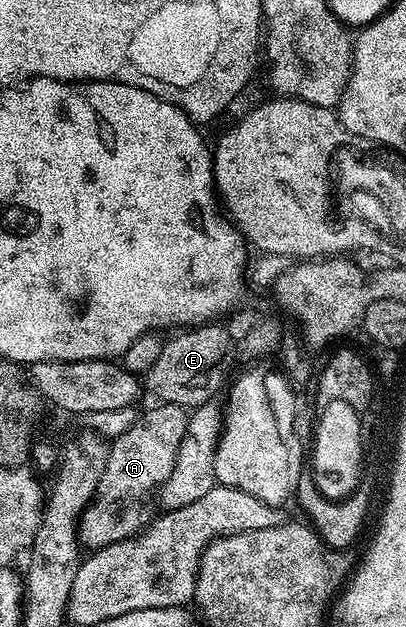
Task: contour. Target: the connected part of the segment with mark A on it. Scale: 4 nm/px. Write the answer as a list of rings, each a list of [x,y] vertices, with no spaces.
[[[161,410],[165,411],[149,411],[146,415],[144,412],[137,420],[131,438],[118,442],[110,450],[109,460],[105,462],[105,472],[97,486],[97,494],[81,514],[79,539],[86,548],[105,547],[128,539],[137,535],[144,526],[145,511],[141,505],[143,498],[151,489],[156,490],[164,483],[173,471],[177,451],[189,424],[188,410]]]

